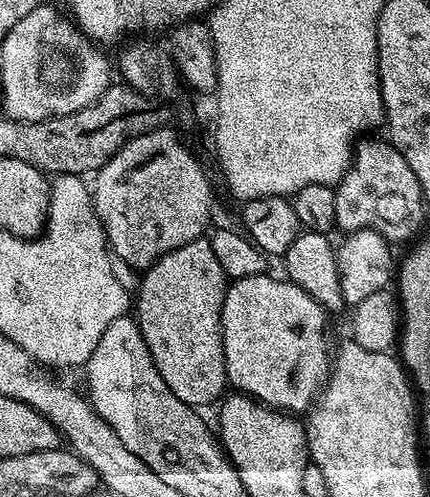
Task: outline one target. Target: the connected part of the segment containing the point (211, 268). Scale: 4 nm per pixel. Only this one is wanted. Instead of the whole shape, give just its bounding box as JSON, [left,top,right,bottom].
[133,237,229,408]

